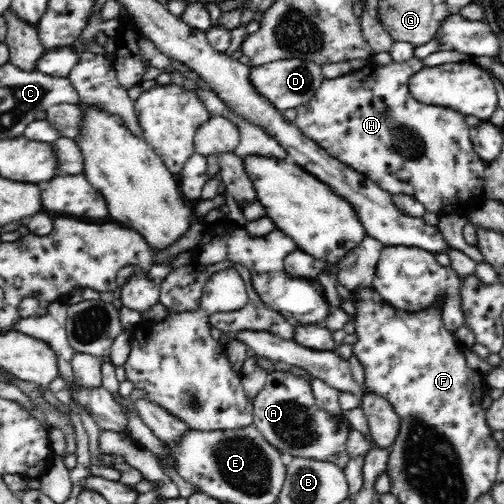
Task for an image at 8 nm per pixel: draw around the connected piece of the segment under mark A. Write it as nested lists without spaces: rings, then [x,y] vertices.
[[[271,371],[262,388],[252,398],[252,403],[253,427],[285,459],[298,456],[336,464],[340,452],[347,452],[346,438],[352,430],[352,423],[344,412],[330,415],[328,410],[320,408],[310,383],[303,377],[291,371]]]

